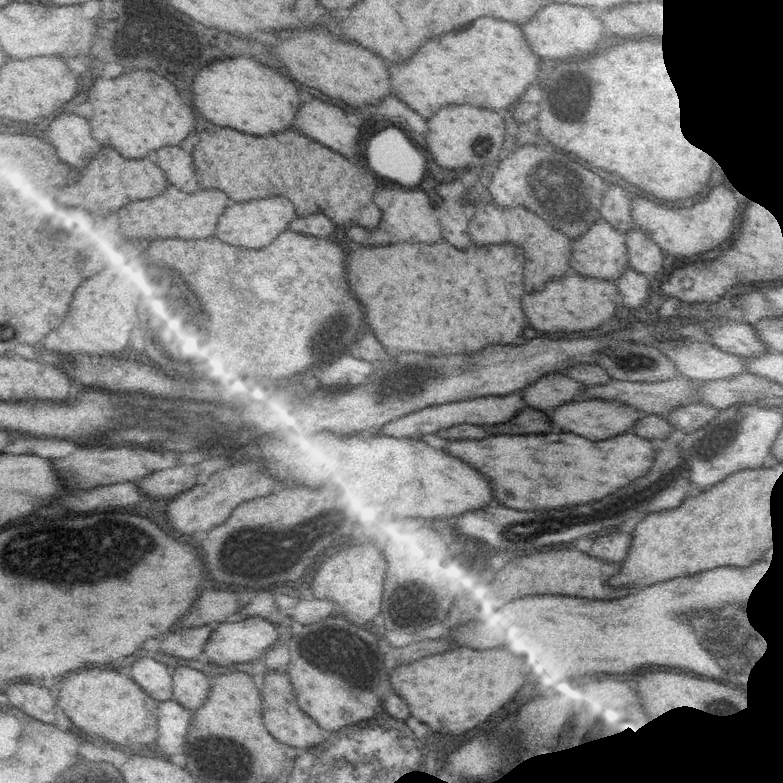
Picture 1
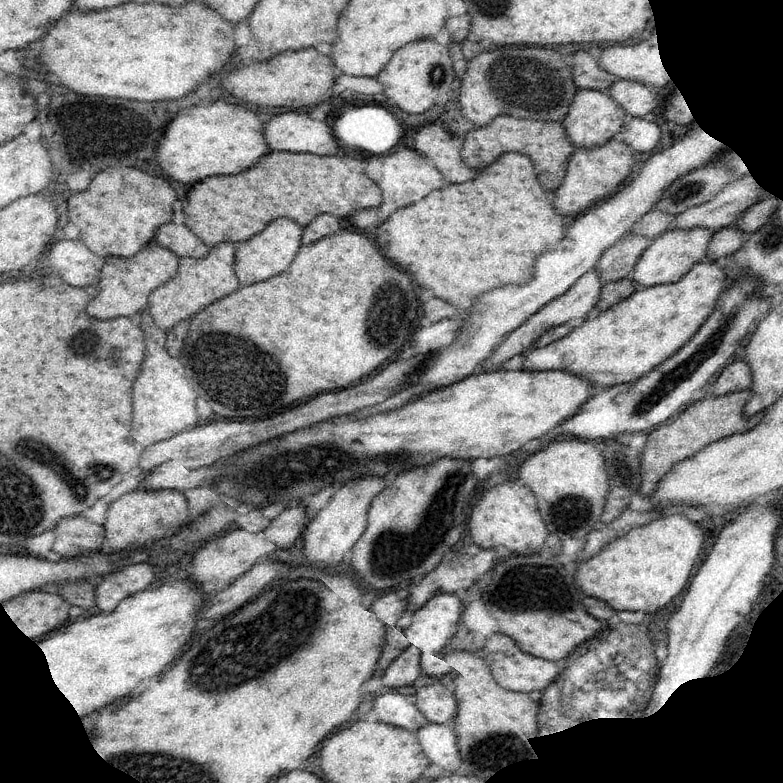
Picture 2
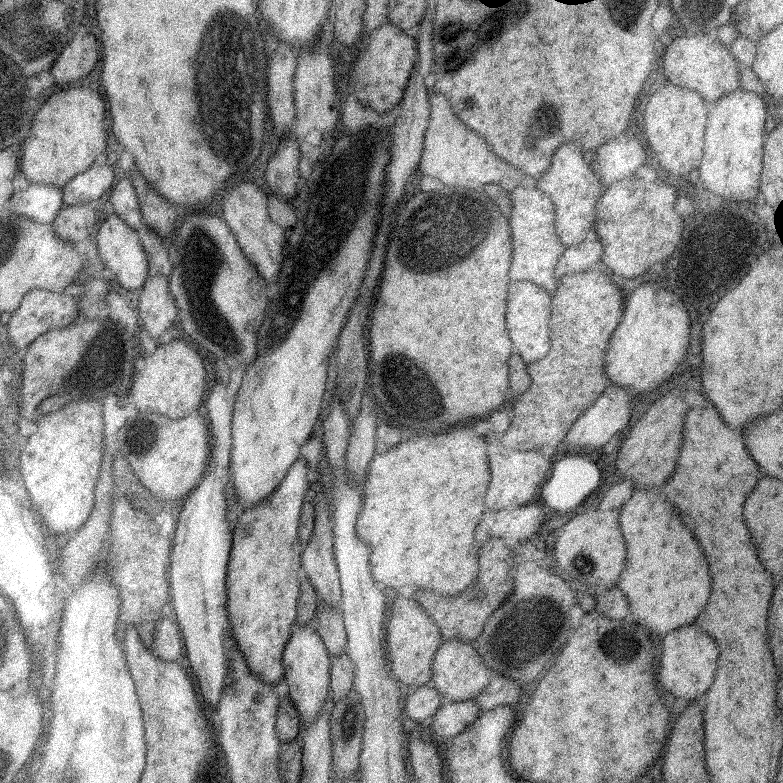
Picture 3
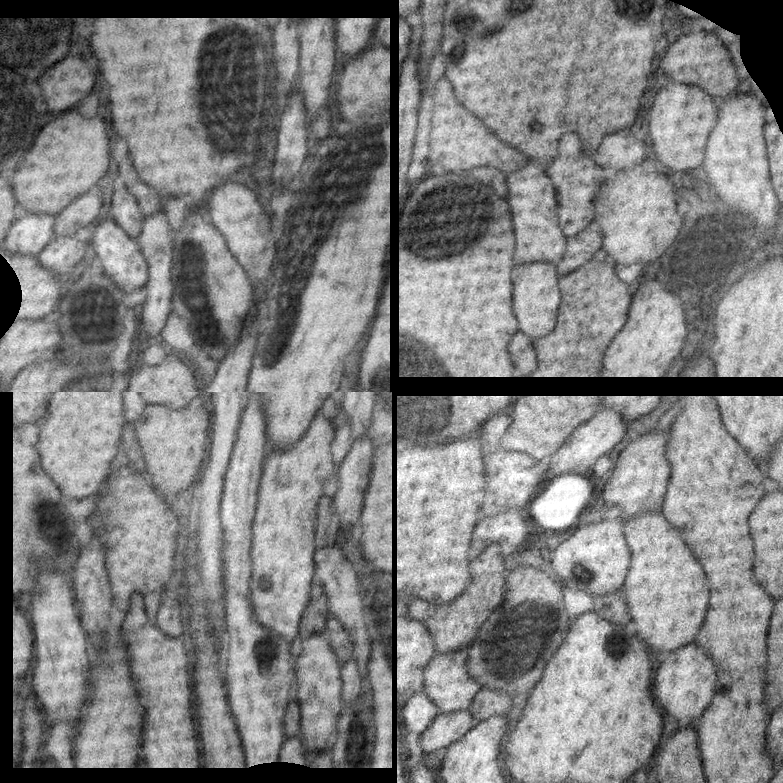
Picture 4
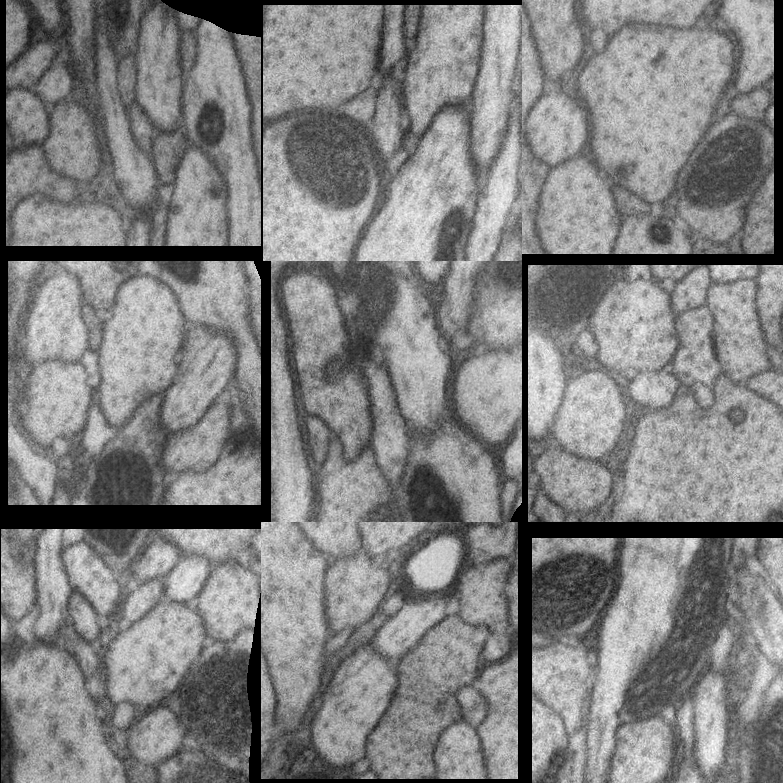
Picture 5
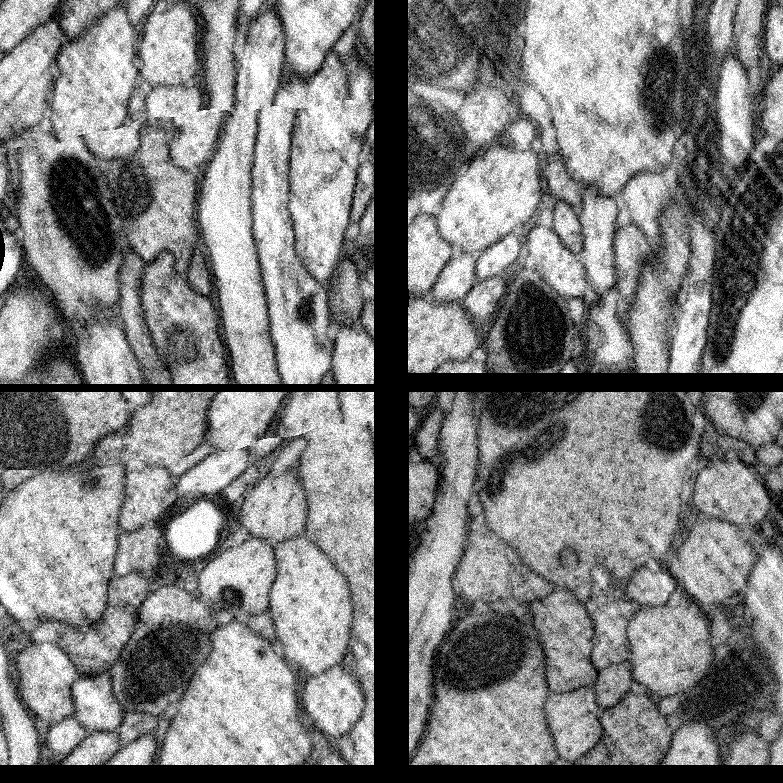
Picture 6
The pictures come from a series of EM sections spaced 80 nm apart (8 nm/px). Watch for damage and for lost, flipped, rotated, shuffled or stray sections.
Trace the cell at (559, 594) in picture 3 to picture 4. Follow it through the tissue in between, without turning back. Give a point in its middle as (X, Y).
(515, 642)

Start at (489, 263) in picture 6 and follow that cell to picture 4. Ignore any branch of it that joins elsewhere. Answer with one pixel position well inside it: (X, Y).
(85, 210)

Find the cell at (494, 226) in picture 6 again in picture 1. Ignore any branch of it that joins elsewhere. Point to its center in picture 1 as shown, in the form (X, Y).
(101, 701)

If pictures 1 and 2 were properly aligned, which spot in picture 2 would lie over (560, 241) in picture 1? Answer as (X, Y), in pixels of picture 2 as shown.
(548, 123)

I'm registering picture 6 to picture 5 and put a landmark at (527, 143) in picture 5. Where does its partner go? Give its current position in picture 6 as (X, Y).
(366, 680)

